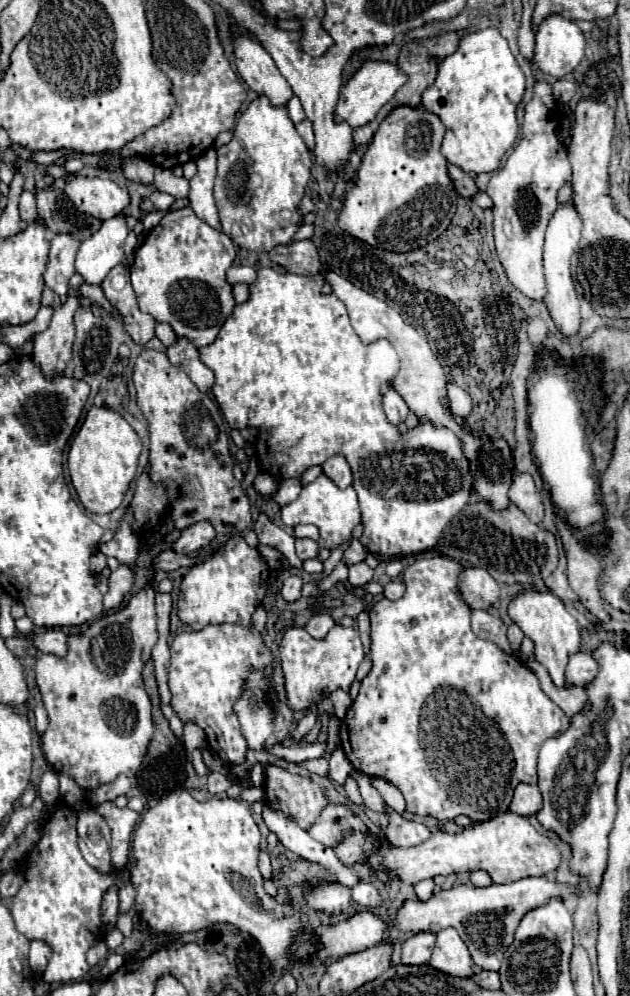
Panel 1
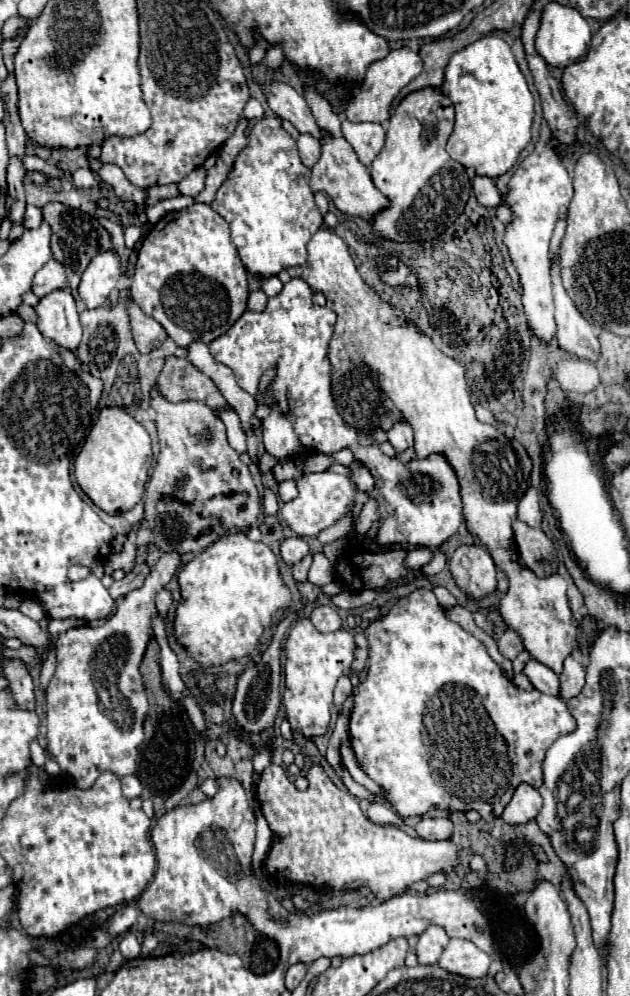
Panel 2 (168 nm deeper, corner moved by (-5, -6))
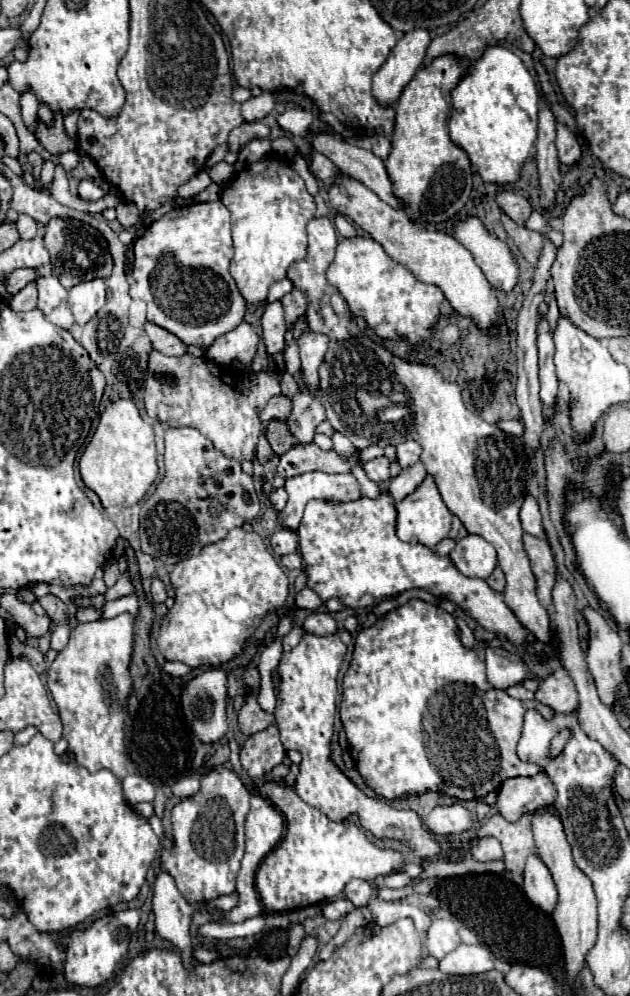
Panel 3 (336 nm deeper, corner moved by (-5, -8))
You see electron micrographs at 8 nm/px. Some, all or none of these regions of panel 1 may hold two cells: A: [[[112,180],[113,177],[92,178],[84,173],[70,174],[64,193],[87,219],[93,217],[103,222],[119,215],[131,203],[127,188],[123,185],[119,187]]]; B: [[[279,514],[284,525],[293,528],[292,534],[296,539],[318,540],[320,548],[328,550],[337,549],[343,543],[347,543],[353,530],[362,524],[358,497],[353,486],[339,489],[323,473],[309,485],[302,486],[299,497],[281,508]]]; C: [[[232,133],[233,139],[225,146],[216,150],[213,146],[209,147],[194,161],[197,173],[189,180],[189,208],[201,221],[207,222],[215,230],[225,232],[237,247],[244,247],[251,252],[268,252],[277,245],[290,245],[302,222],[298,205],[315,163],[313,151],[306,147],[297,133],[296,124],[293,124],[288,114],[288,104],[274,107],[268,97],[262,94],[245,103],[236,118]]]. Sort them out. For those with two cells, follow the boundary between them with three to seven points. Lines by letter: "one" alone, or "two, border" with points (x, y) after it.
A: one
B: two, border (292, 527), (300, 523), (314, 524), (319, 531), (318, 540)
C: two, border (216, 150), (217, 161), (213, 182), (213, 197), (222, 231)

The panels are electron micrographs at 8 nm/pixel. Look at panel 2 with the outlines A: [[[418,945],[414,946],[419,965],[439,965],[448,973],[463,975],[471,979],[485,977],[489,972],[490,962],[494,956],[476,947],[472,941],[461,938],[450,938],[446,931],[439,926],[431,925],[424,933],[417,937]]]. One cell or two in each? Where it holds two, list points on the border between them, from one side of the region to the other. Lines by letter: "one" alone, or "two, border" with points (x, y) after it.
A: two, border (451, 938), (443, 948), (437, 963)

